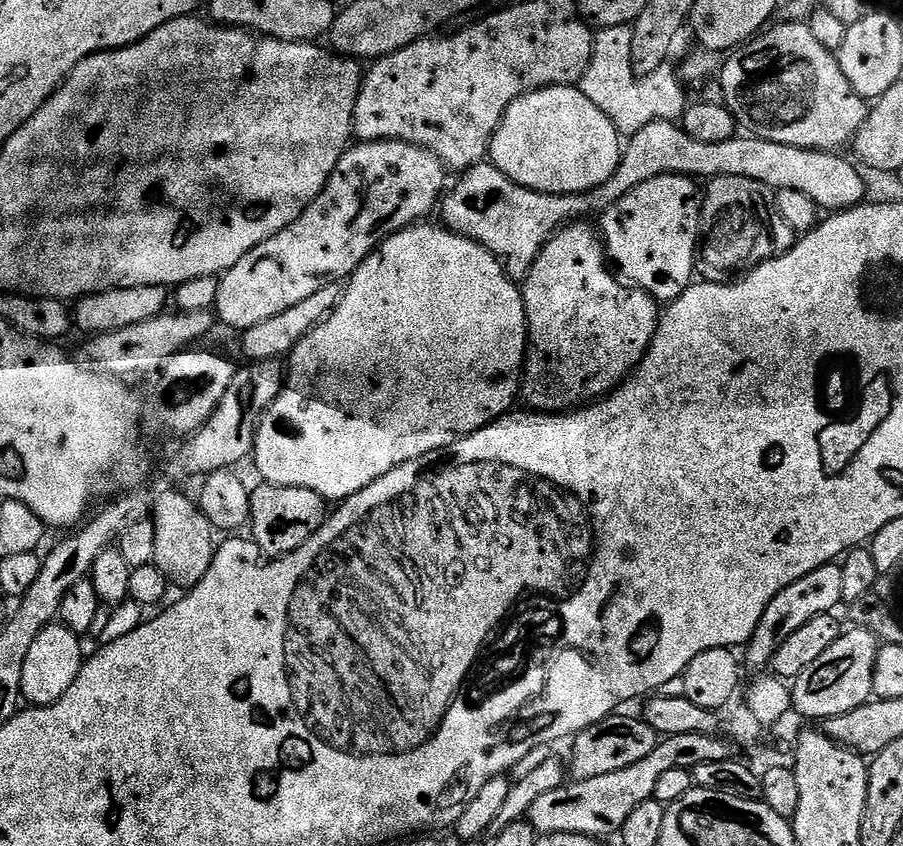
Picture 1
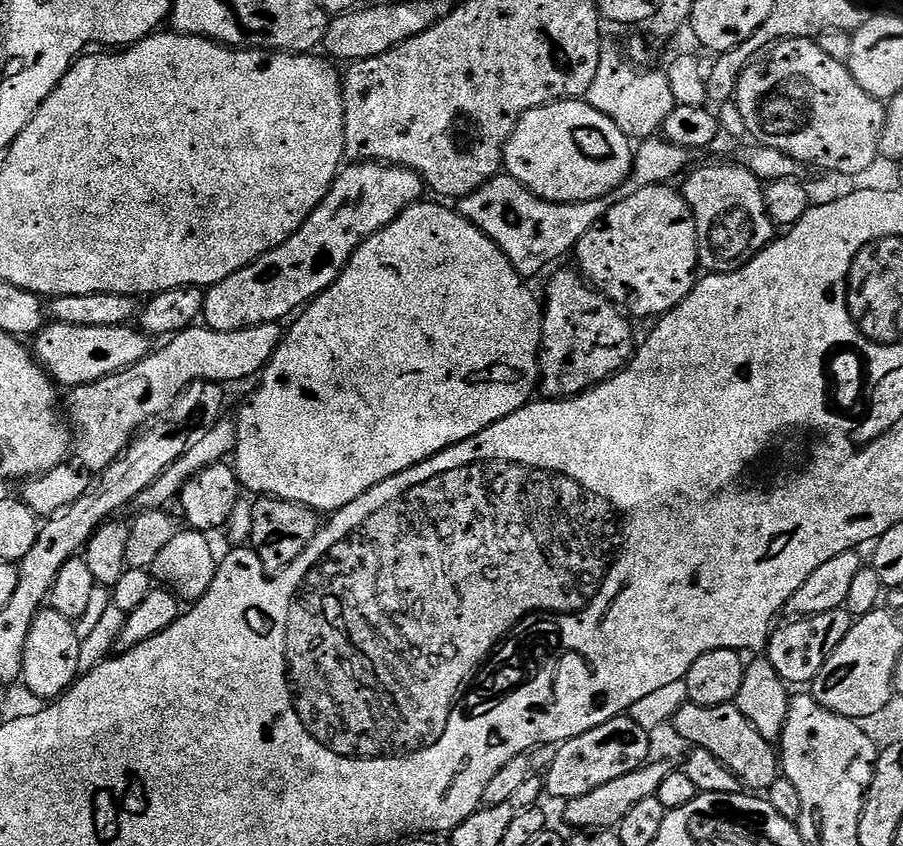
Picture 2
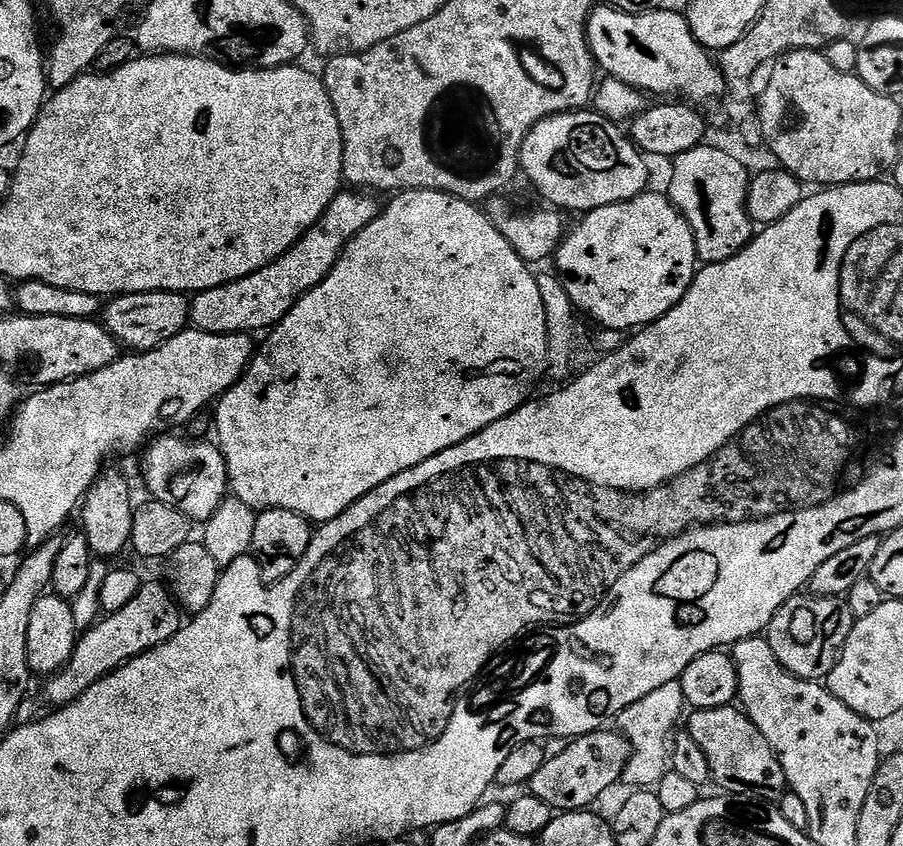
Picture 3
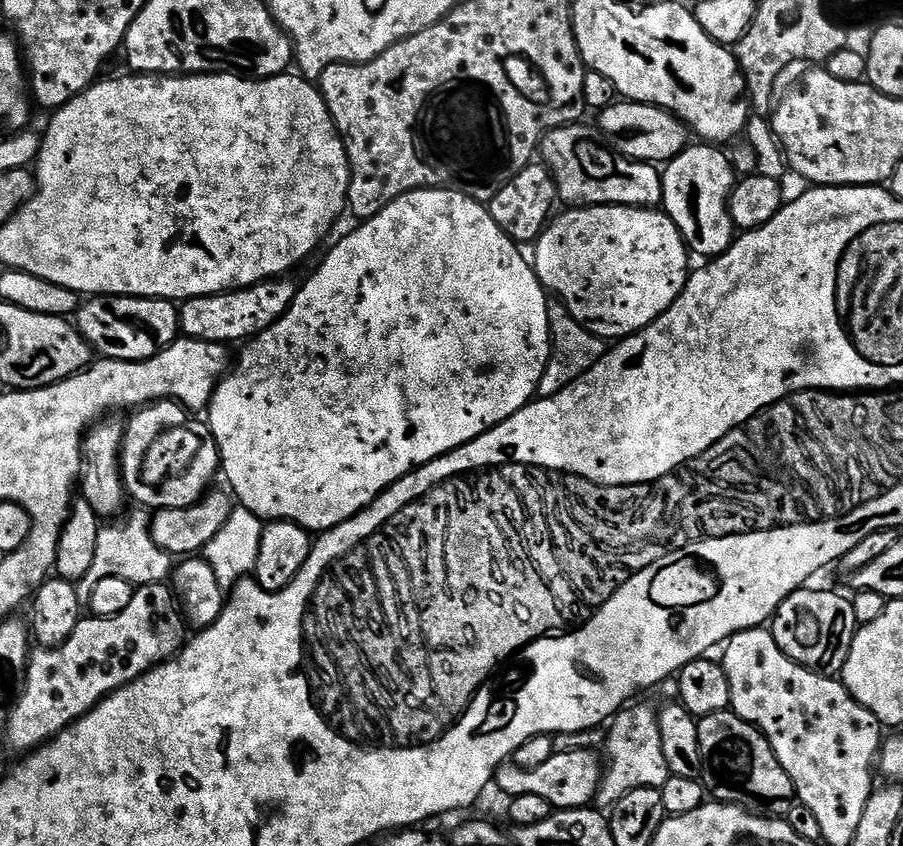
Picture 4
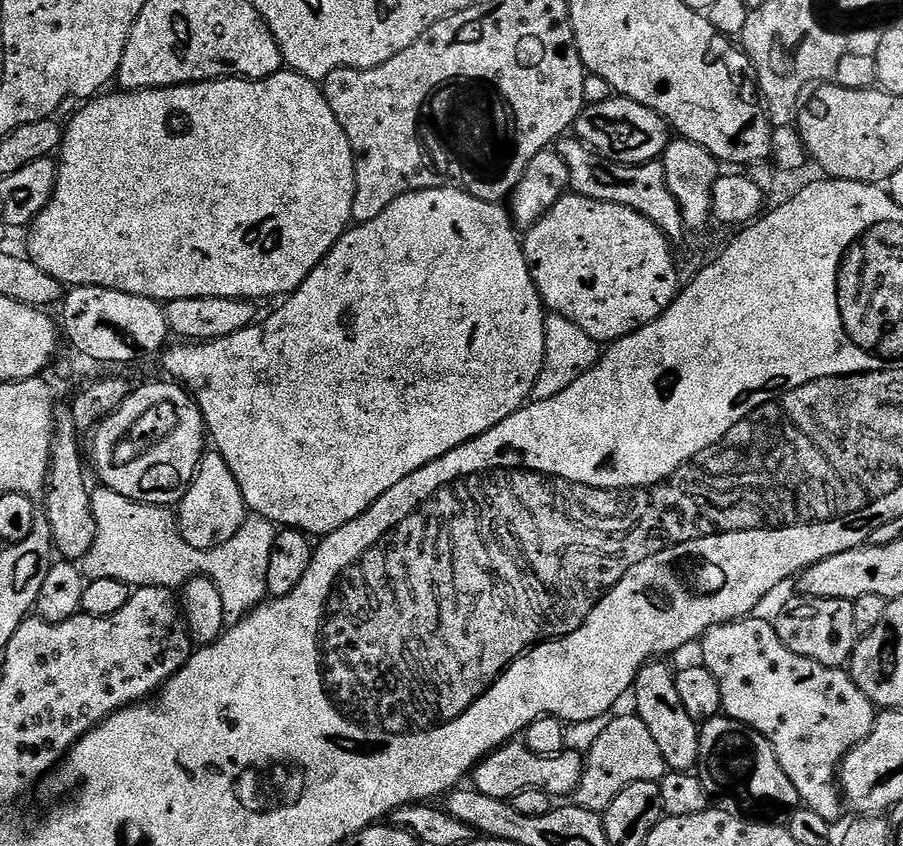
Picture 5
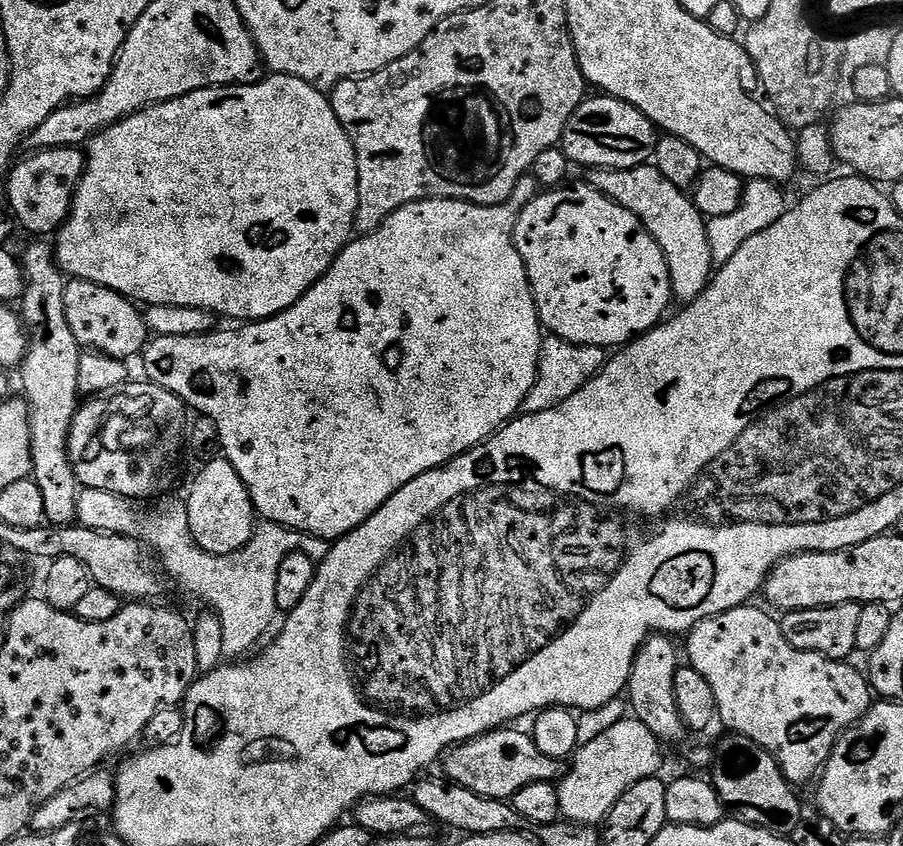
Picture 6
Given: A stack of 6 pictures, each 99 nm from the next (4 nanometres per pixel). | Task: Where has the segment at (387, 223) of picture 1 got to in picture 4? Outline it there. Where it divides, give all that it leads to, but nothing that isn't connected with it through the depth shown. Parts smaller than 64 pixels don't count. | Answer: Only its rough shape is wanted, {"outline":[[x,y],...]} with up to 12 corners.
{"outline":[[264,280],[185,300],[189,340],[247,342],[288,312],[297,285]]}

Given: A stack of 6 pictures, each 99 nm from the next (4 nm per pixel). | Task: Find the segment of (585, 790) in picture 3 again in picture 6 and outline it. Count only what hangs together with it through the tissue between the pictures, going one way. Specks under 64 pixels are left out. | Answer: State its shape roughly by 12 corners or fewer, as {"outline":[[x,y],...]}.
{"outline":[[497,728],[447,749],[443,775],[495,800],[556,782],[527,731]]}

